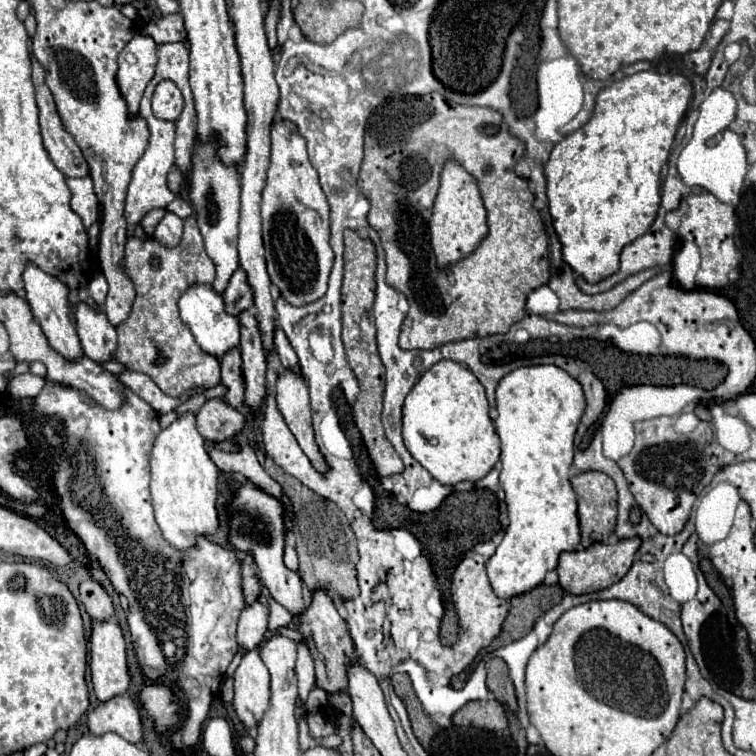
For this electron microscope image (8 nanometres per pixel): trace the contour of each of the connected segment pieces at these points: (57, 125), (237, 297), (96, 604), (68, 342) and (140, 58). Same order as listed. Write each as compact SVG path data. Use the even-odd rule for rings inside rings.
M32 57L32 81L36 87L36 101L40 109L40 129L44 147L52 163L64 173L64 177L84 177L88 173L88 163L76 145L74 137L64 129L62 119L58 117L54 97L44 83L44 69Z
M238 269L232 277L230 283L224 291L224 305L226 305L226 313L230 315L238 315L240 311L252 307L252 291L246 283L246 273L242 273L242 269Z
M92 578L80 583L80 601L94 621L110 621L114 617L112 599L108 597L104 587Z
M36 265L26 267L24 285L26 285L26 299L30 303L30 309L34 317L40 321L42 331L46 333L46 339L50 341L50 347L56 353L62 353L62 357L70 357L70 361L78 361L78 357L82 357L84 353L76 335L76 327L68 319L68 289L56 277L44 273Z
M134 35L130 43L118 55L118 73L116 83L126 99L128 115L136 117L142 93L150 79L154 77L156 67L156 43L152 37Z

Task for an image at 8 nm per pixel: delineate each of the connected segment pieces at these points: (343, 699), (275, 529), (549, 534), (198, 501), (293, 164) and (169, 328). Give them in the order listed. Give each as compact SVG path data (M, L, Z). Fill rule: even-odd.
M336 693L336 695L330 695L328 699L330 699L330 705L332 707L340 709L346 715L352 715L352 701L350 701L348 693Z
M242 485L232 501L232 517L230 517L230 543L240 551L252 551L254 561L258 563L260 579L270 591L272 599L290 611L290 615L302 613L306 609L304 587L298 573L290 571L284 561L284 507L278 499L266 495L254 485Z
M530 365L510 371L498 383L496 407L498 407L498 419L494 423L496 423L496 433L502 441L502 455L500 455L502 471L499 482L506 491L510 525L496 553L488 559L486 569L494 593L502 599L510 599L538 587L544 581L546 573L556 569L560 553L576 551L580 543L576 493L570 487L570 465L574 457L572 441L578 421L584 413L586 401L580 383L574 377L570 377L564 369L558 369L556 365Z
M186 413L184 417L178 417L172 425L162 429L154 441L150 457L150 491L156 523L162 531L162 537L178 551L196 547L198 537L214 535L220 525L216 511L218 469L210 461L206 441L196 431L194 421L196 417L192 413Z
M288 121L272 125L272 151L268 181L262 191L262 233L266 265L280 295L294 307L314 303L328 289L334 253L330 247L330 207L320 189L318 173L308 161L306 143Z
M194 217L184 221L184 235L180 245L166 249L154 239L140 241L130 237L126 243L124 269L134 281L136 299L130 317L116 327L118 349L116 361L124 363L130 371L142 371L154 379L154 383L170 397L182 397L188 389L212 389L220 385L220 361L200 349L190 333L190 327L178 317L178 293L186 285L198 285L198 281L214 283L214 263L206 255L204 241ZM150 257L160 257L160 269L152 269Z

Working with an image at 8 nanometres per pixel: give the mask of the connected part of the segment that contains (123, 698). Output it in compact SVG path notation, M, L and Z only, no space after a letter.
M118 695L106 703L98 703L98 707L88 713L88 729L90 733L118 733L130 743L142 743L140 713L130 695Z

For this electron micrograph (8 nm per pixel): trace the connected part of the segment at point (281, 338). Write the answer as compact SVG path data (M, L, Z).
M276 327L276 335L274 335L274 347L276 353L284 365L284 369L294 369L294 373L300 373L300 365L298 365L298 357L294 353L294 349L290 347L284 331L280 327Z

